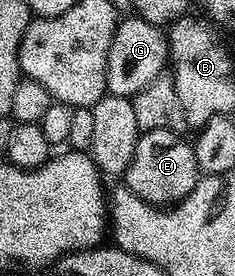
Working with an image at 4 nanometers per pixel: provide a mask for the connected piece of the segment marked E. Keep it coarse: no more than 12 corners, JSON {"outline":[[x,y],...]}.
{"outline":[[142,133],[124,185],[154,208],[194,197],[197,151]]}

